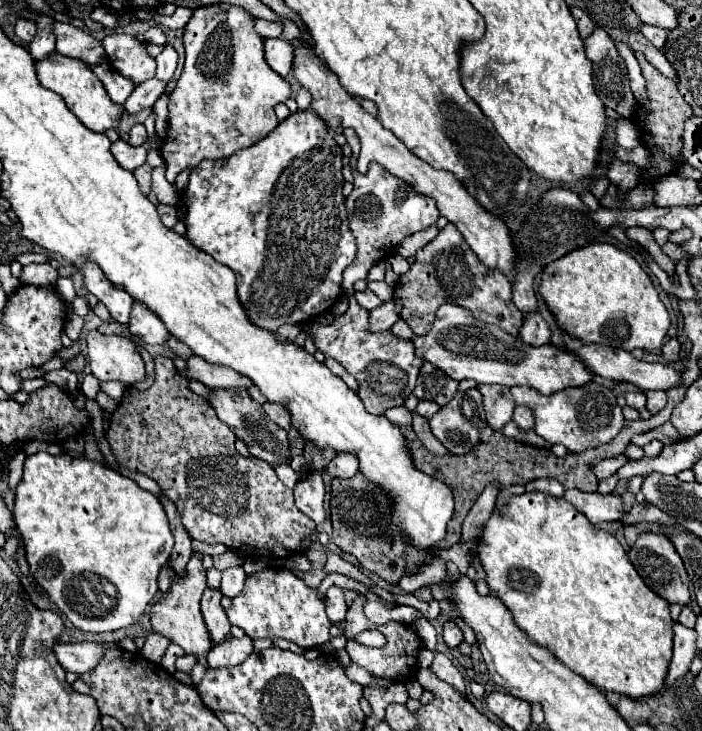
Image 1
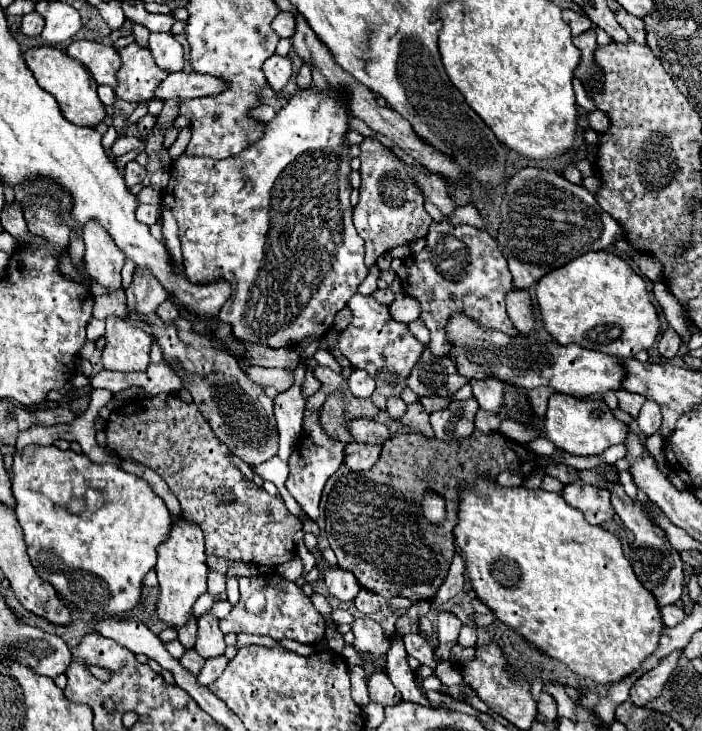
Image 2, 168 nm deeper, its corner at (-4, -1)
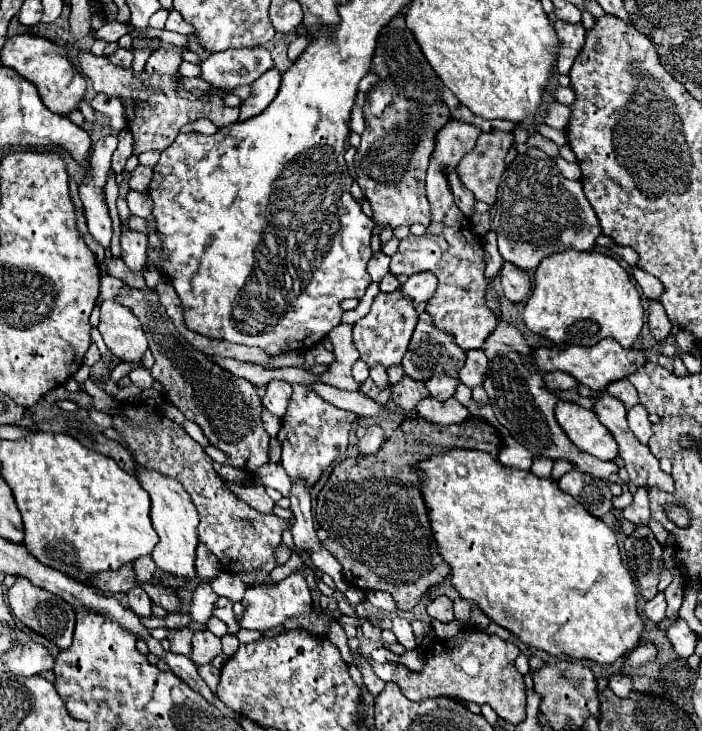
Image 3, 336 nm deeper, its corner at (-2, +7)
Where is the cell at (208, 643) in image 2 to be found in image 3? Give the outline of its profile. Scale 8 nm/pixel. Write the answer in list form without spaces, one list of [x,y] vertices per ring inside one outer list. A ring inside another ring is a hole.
[[[203,630],[203,632],[197,632],[193,636],[193,642],[191,642],[191,660],[195,666],[205,666],[209,664],[217,654],[221,654],[221,640],[211,634],[209,630]]]

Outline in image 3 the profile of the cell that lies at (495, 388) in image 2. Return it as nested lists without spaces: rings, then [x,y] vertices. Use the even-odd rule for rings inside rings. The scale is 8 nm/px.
[[[471,350],[471,352],[467,352],[467,360],[465,360],[463,368],[459,370],[459,380],[465,386],[475,388],[475,386],[483,384],[485,370],[487,370],[487,356],[485,356],[485,352],[483,350]]]

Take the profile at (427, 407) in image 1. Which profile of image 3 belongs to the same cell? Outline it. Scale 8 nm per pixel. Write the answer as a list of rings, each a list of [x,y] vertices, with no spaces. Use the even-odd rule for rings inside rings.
[[[445,374],[445,376],[431,376],[425,384],[427,384],[431,396],[443,402],[443,400],[447,400],[447,398],[451,398],[455,394],[459,380]]]

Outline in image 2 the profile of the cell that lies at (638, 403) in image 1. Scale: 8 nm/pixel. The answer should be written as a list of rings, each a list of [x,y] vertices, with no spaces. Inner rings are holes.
[[[617,390],[617,398],[619,398],[619,408],[629,412],[633,418],[639,414],[645,398],[641,394],[633,394],[633,392],[627,392],[627,390]]]

